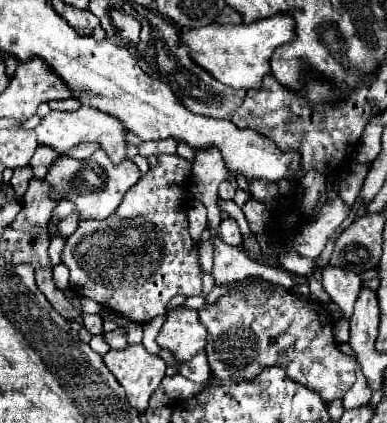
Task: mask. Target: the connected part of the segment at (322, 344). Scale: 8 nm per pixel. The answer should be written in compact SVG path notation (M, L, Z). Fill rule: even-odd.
M248 286L246 290L232 290L216 300L216 304L198 312L200 322L208 330L206 356L212 368L214 378L218 380L254 380L266 366L282 366L290 380L300 382L302 386L320 394L320 398L328 404L336 398L342 398L346 390L356 382L356 360L352 356L342 354L336 348L336 340L332 334L332 320L324 306L316 300L300 300L284 286L276 286L274 290L264 290L260 286Z

